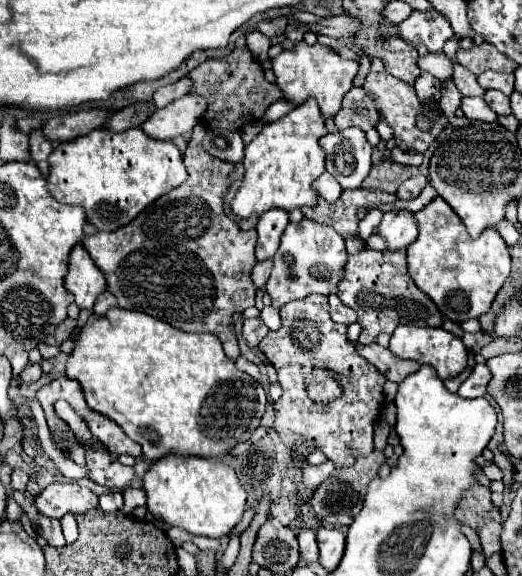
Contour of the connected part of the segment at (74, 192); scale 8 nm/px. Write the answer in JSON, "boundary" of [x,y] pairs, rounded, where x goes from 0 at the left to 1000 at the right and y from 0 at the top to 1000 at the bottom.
{"boundary":[[[188,222],[149,243],[119,247],[96,267],[92,281],[92,333],[111,351],[157,354],[169,385],[184,399],[203,403],[249,389],[280,358],[360,309],[345,260],[330,247],[284,240],[272,222],[249,222],[226,233]]]}

